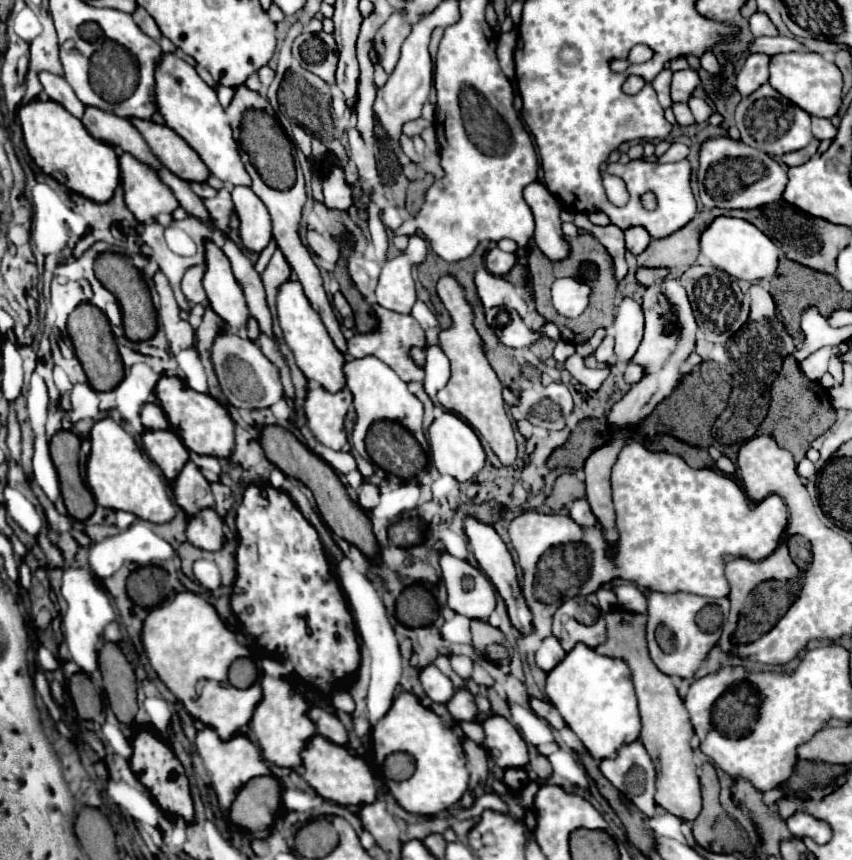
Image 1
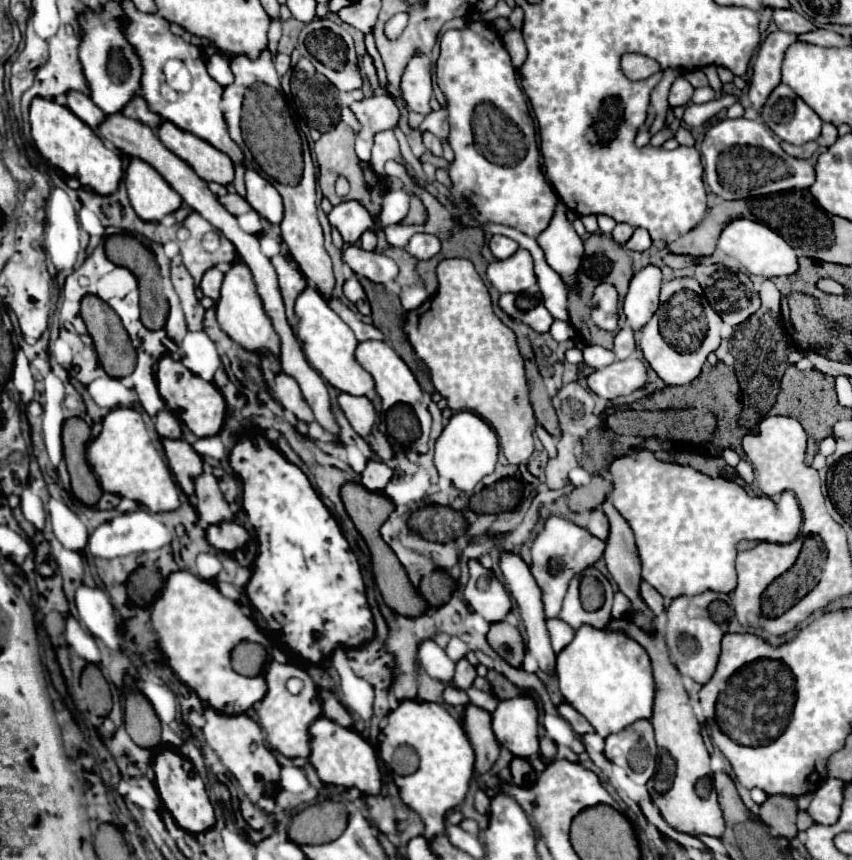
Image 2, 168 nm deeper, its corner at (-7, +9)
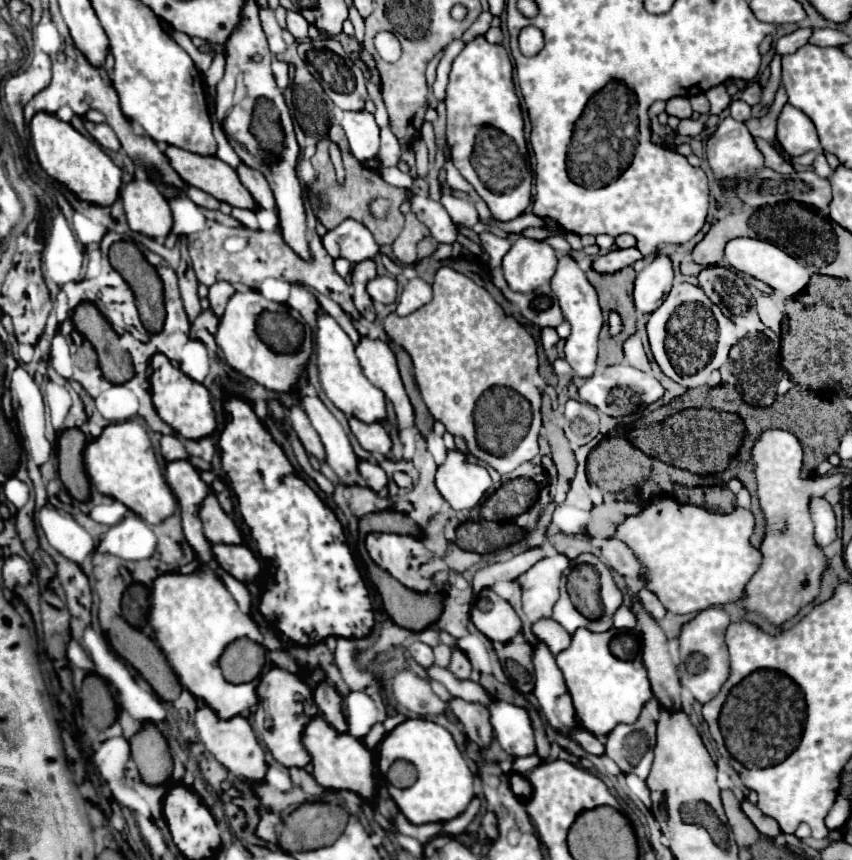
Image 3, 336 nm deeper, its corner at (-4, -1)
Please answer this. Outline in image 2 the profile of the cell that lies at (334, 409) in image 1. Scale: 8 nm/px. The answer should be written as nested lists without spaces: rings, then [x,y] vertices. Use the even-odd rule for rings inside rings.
[[[339,392],[337,404],[343,410],[345,418],[349,420],[351,428],[361,438],[371,434],[371,428],[373,428],[373,422],[375,422],[375,412],[373,412],[373,406],[371,406],[367,396],[353,396],[353,394],[347,394],[347,392]]]

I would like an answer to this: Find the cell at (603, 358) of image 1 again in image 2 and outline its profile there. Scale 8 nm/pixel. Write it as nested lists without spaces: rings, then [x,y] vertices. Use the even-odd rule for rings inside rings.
[[[623,326],[613,342],[613,352],[615,354],[614,362],[625,360],[635,352],[635,336],[629,326]]]

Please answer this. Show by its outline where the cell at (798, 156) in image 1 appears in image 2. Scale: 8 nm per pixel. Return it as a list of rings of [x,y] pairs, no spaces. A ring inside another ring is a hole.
[[[781,142],[781,148],[789,154],[789,156],[795,156],[795,158],[801,158],[801,160],[809,160],[811,154],[819,148],[817,142],[807,142],[807,144],[801,144],[801,146],[793,146],[793,144],[787,144],[787,142]]]

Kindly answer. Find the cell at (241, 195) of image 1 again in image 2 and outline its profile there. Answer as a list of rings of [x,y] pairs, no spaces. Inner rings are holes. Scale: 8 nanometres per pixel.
[[[253,168],[245,172],[245,186],[247,186],[245,200],[249,202],[249,206],[255,212],[259,212],[265,220],[269,220],[273,228],[277,228],[283,218],[283,202],[277,190]]]

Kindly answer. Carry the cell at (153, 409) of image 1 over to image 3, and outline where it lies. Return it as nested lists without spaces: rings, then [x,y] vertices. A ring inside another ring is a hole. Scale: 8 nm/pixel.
[[[162,436],[160,440],[160,450],[164,454],[164,458],[168,462],[174,462],[174,460],[186,460],[188,458],[188,452],[184,448],[184,444],[180,442],[178,436]]]

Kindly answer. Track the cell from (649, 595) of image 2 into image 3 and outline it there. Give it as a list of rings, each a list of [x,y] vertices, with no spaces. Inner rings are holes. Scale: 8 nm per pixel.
[[[642,588],[642,590],[638,592],[638,600],[640,600],[640,604],[646,608],[646,612],[648,612],[654,620],[664,618],[666,608],[664,608],[662,602],[658,600],[658,596],[654,596],[654,592],[650,592],[648,588]]]

